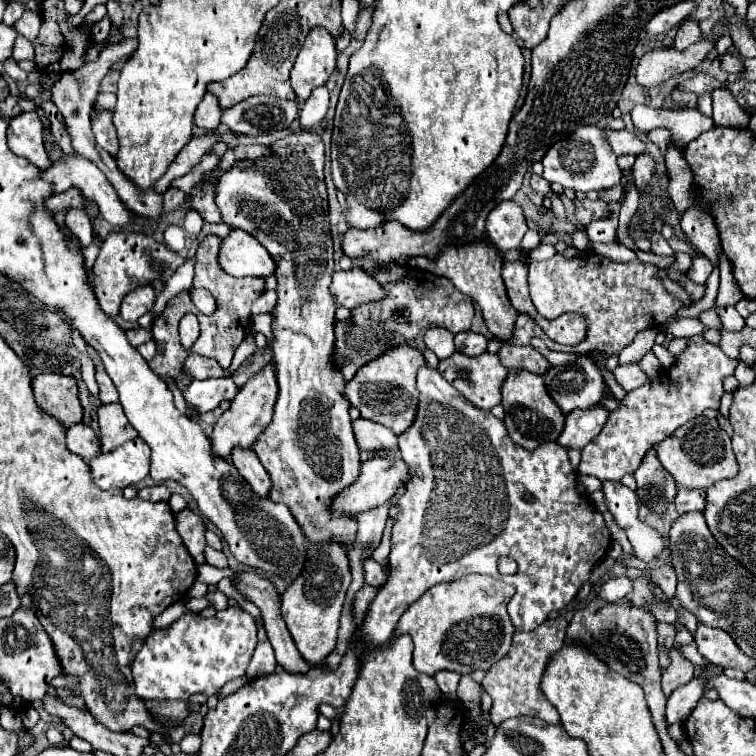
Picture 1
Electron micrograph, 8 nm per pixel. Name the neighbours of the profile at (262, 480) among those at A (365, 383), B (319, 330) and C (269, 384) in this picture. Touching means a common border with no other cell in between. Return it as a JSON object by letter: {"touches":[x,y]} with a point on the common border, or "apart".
{"A":"apart","B":{"touches":[264,468]},"C":{"touches":[240,446]}}

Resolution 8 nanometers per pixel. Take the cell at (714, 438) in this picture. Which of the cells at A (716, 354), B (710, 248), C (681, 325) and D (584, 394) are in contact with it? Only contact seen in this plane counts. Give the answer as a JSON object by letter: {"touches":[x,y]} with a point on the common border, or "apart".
{"A":{"touches":[676,429]},"B":"apart","C":"apart","D":"apart"}

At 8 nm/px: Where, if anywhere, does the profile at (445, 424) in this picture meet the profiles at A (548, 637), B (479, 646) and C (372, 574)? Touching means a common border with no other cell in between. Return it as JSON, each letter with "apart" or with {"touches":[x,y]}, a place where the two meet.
{"A":{"touches":[532,629]},"B":{"touches":[458,579]},"C":{"touches":[386,579]}}

